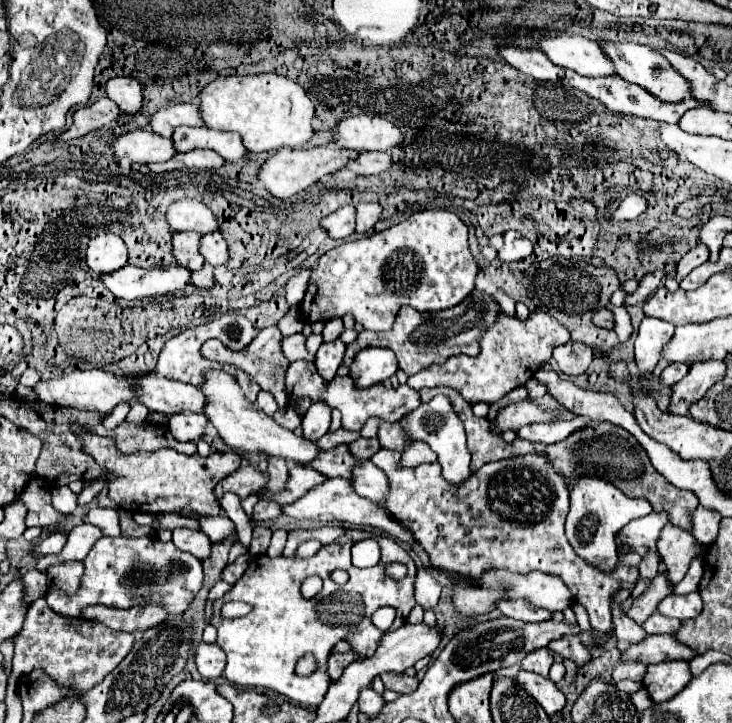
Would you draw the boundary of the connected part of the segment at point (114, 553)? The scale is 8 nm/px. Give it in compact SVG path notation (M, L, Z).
M104 536L94 544L90 554L86 556L84 568L86 570L82 576L82 586L76 592L76 596L68 598L62 592L46 594L46 600L54 612L62 616L80 616L80 608L90 606L90 604L104 604L112 608L132 608L138 604L154 602L154 604L162 604L172 616L172 614L182 614L202 586L202 562L194 558L192 554L178 550L172 542L160 542L156 536L146 536L146 538L136 538L136 540L128 540L122 536L118 538Z

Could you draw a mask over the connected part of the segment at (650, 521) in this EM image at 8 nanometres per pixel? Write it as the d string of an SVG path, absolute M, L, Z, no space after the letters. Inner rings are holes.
M652 510L648 516L636 518L632 522L628 522L618 534L616 534L616 544L618 550L622 554L624 548L628 548L630 552L636 552L640 556L646 556L648 552L658 554L656 542L660 538L662 528L670 522L666 512L656 512Z

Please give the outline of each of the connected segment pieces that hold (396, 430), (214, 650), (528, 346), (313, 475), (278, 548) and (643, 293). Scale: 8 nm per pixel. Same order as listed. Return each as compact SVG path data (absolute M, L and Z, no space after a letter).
M382 422L380 430L378 430L378 440L380 440L382 448L392 448L396 452L404 452L412 444L410 436L402 430L402 426L398 422L394 422L394 424Z
M200 642L196 646L196 666L206 680L214 680L222 676L222 670L226 666L226 656L222 654L222 648L218 644Z
M500 314L496 324L486 330L482 336L482 350L478 356L452 356L444 366L430 366L408 378L408 386L414 390L434 388L434 386L450 386L458 390L466 402L488 402L494 404L506 396L506 392L516 386L524 386L538 368L552 358L552 350L570 340L570 332L550 314L530 314L528 320L508 318Z
M294 466L290 470L290 478L286 484L286 490L280 494L268 494L272 500L276 500L278 504L286 506L290 502L296 502L298 498L302 498L302 494L306 494L306 490L312 490L314 486L326 482L328 478L324 474L318 474L318 470L310 468L310 466Z
M276 530L274 536L272 536L272 542L270 542L268 550L266 550L266 554L268 556L280 556L284 546L286 546L286 536L288 536L286 530Z
M656 270L656 272L652 272L652 274L644 276L644 278L640 280L638 290L636 290L634 294L628 294L624 304L626 304L626 306L630 306L630 304L644 302L650 294L654 294L654 290L658 290L658 286L660 286L660 280L662 280L662 278L664 278L664 272L660 272L660 270Z

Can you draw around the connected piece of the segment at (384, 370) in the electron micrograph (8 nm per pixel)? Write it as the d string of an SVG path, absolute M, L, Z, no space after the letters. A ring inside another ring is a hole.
M390 348L360 350L350 366L350 376L356 388L370 388L396 374L398 362Z

